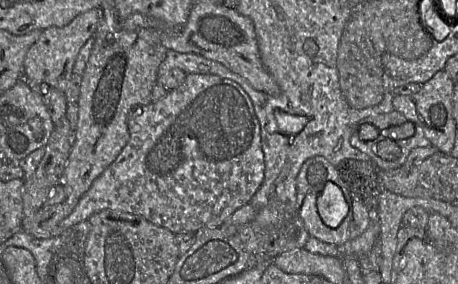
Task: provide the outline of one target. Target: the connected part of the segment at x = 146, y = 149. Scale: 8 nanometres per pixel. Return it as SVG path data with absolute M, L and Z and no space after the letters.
M186 74L184 81L170 90L158 101L137 107L129 118L130 138L116 160L92 183L89 190L80 198L72 213L63 219L59 226L71 231L79 223L88 220L93 214L110 209L141 216L149 222L164 227L174 234L181 232L197 232L204 228L222 225L240 207L249 203L260 188L264 179L264 154L261 145L260 124L256 117L252 101L244 90L234 81L211 74Z

